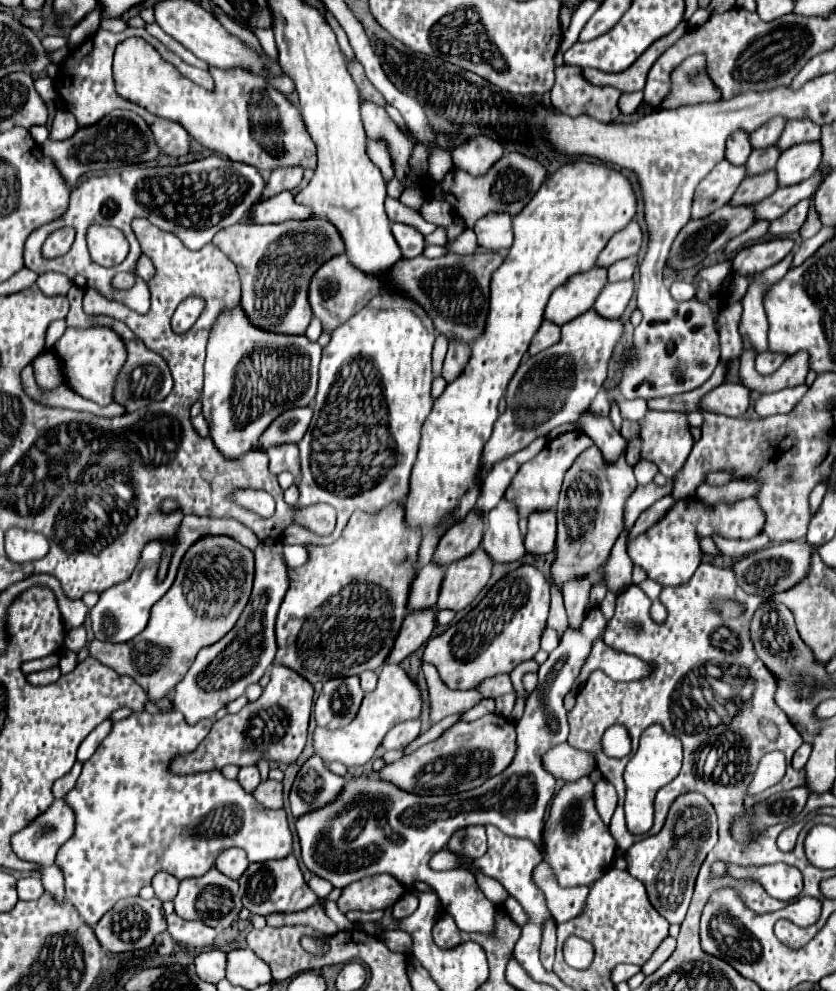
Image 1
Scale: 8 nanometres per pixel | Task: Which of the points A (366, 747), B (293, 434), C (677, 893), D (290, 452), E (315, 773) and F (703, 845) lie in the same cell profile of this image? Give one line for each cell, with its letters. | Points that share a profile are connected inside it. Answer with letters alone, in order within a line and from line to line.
A
B
C F
D
E

